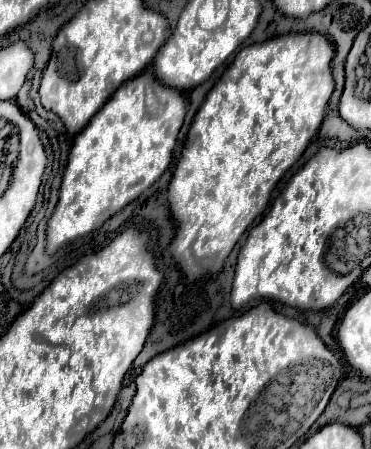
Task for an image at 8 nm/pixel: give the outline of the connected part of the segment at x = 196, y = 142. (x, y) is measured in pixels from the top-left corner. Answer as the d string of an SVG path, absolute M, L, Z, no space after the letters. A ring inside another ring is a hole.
M289 33L273 37L265 43L241 49L219 83L207 93L191 123L167 191L171 215L177 223L171 253L179 271L185 275L185 281L223 271L225 259L233 251L235 243L249 229L255 217L265 211L275 183L303 155L309 141L315 137L335 87L331 59L333 45L329 45L329 39L323 35Z

